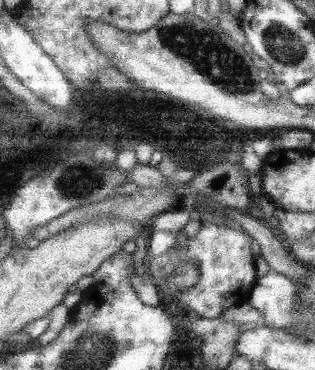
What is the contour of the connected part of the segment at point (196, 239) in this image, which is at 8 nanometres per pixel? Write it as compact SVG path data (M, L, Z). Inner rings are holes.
M202 221L201 228L196 236L189 237L189 241L181 249L171 248L167 253L155 258L147 259L146 265L149 268L150 278L161 288L161 283L172 279L175 267L179 263L193 262L199 267L199 278L191 288L179 291L171 296L164 296L163 302L178 302L191 310L193 315L201 318L219 318L223 311L231 306L239 306L248 302L251 289L257 280L255 270L256 247L245 231L238 227L229 225L215 225Z

